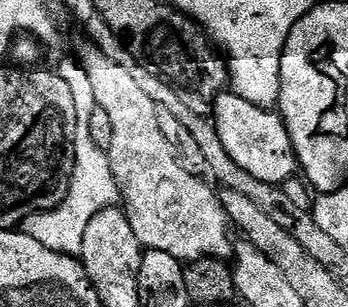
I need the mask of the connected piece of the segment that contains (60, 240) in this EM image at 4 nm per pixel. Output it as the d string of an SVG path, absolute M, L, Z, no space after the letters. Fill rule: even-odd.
M81 130L76 134L76 166L70 183L70 191L66 199L58 207L45 213L37 213L33 218L27 217L18 227L19 232L33 234L42 243L42 247L50 247L50 251L78 255L82 251L82 237L86 235L86 227L103 209L111 209L120 201L120 192L114 179L114 171L110 171L108 154L91 135Z

